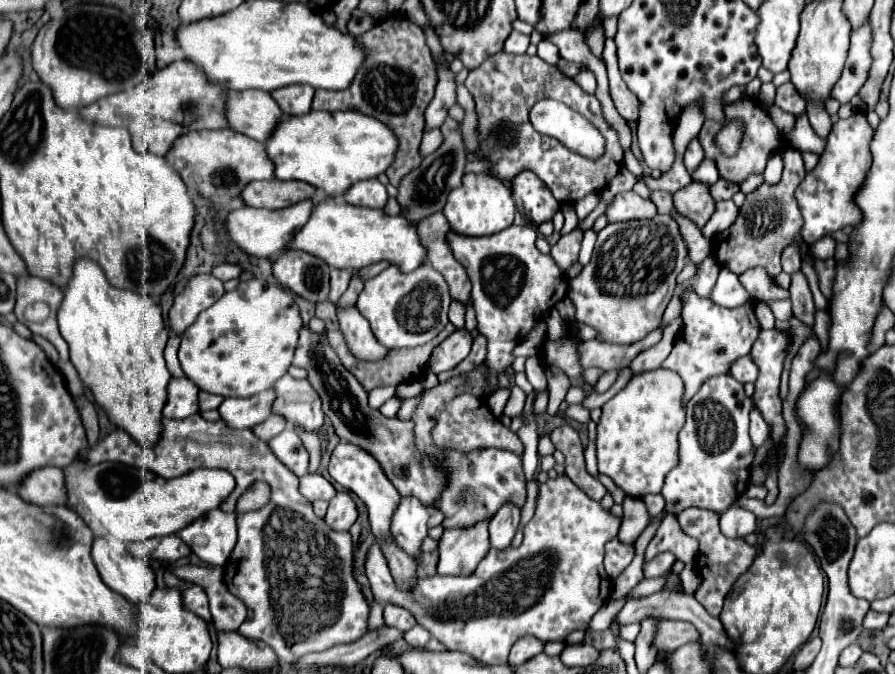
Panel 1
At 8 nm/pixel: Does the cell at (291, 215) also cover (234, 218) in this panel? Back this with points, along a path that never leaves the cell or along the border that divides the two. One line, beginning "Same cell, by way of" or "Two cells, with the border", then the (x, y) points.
Same cell, by way of (265, 224)

